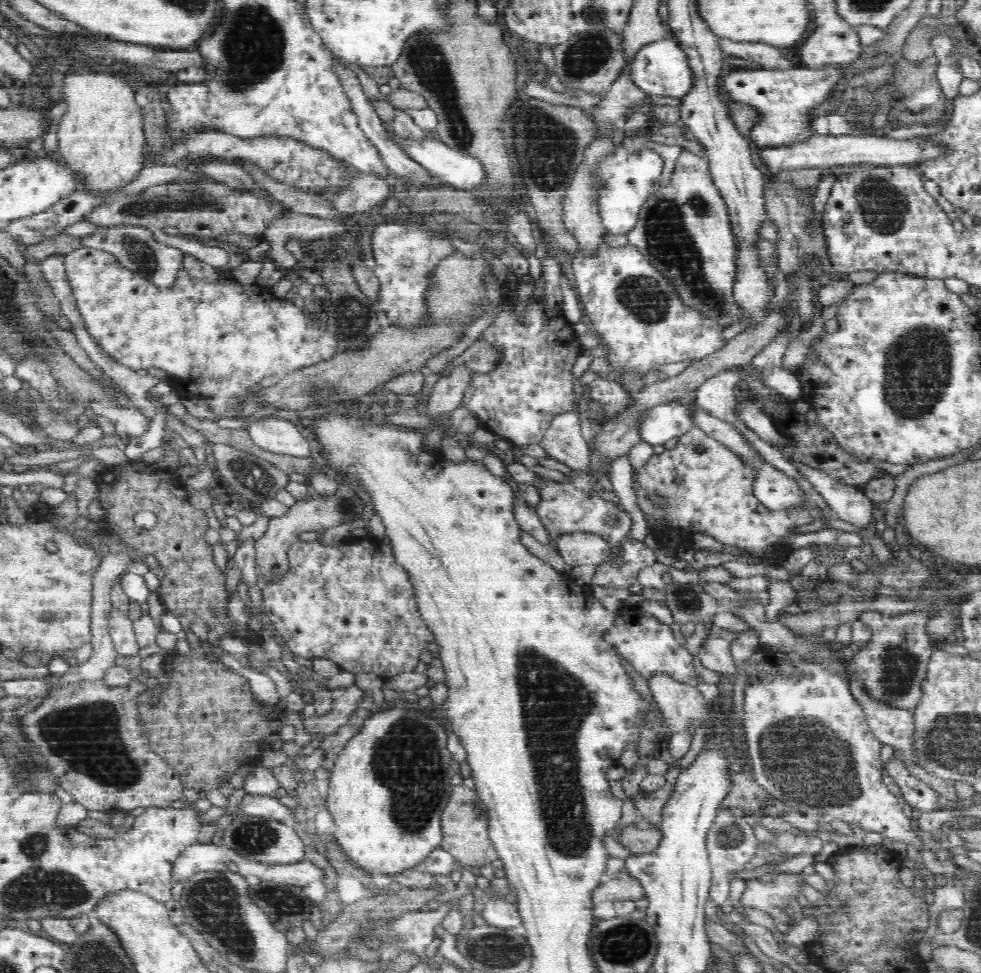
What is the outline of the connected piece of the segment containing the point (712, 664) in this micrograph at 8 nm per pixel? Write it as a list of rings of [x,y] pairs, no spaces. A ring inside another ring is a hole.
[[[709,634],[698,653],[705,669],[714,671],[721,677],[733,677],[738,674],[736,664],[730,654],[730,643],[718,635]]]

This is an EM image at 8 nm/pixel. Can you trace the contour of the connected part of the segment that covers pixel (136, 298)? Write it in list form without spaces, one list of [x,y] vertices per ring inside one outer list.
[[[82,247],[73,250],[70,254],[65,255],[65,271],[67,272],[67,282],[72,287],[72,293],[76,297],[76,305],[78,311],[82,314],[84,325],[88,329],[88,333],[98,341],[98,344],[110,356],[114,357],[116,362],[121,365],[126,365],[128,368],[134,369],[148,369],[161,368],[166,371],[168,382],[172,390],[174,390],[179,398],[195,398],[195,400],[204,400],[210,402],[212,411],[221,418],[234,419],[235,417],[245,417],[247,411],[240,409],[240,404],[247,395],[248,388],[258,385],[260,381],[270,375],[278,375],[280,377],[286,376],[289,372],[300,370],[315,364],[320,361],[330,360],[336,353],[338,353],[339,339],[338,336],[332,335],[332,332],[326,328],[322,330],[319,326],[313,326],[308,321],[308,310],[303,310],[292,304],[292,301],[286,299],[276,298],[269,288],[262,288],[258,284],[240,284],[238,281],[229,283],[216,282],[198,282],[190,278],[182,269],[177,276],[175,283],[171,288],[158,288],[143,276],[133,273],[129,268],[126,268],[120,261],[109,252],[92,247]]]

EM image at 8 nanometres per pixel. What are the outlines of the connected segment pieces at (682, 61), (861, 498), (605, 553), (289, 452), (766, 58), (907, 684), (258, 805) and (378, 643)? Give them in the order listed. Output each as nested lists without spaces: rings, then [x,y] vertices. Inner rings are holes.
[[[663,38],[652,44],[644,45],[644,48],[636,53],[634,60],[628,64],[628,75],[632,83],[649,95],[682,98],[693,84],[693,75],[689,70],[687,60],[676,40]]]
[[[789,456],[791,458],[791,462],[799,469],[799,472],[801,473],[802,477],[804,479],[808,480],[808,482],[812,483],[814,485],[814,489],[822,495],[822,498],[826,500],[826,503],[830,505],[830,508],[834,512],[834,516],[836,516],[837,523],[839,522],[850,522],[851,524],[856,524],[857,526],[870,526],[870,524],[875,523],[878,516],[875,516],[875,511],[873,508],[873,503],[868,496],[864,495],[864,492],[860,492],[860,489],[852,486],[847,486],[846,484],[840,484],[839,482],[836,482],[834,479],[831,478],[831,476],[828,476],[820,471],[818,469],[812,469],[809,467],[806,467],[804,464],[798,463],[798,461],[792,461],[792,456]]]
[[[592,532],[564,534],[556,546],[557,552],[570,566],[600,565],[612,556],[612,547],[604,537]]]
[[[272,415],[254,422],[246,430],[253,444],[273,454],[298,459],[310,457],[308,440],[288,420],[280,420]]]
[[[728,38],[720,40],[720,46],[726,56],[739,57],[740,59],[756,60],[764,68],[791,69],[792,62],[788,62],[778,47],[764,42],[733,42]]]
[[[864,611],[859,619],[868,624],[872,631],[872,640],[858,648],[858,652],[850,658],[850,664],[854,668],[854,672],[849,670],[848,674],[856,674],[855,678],[864,680],[862,682],[864,691],[871,696],[872,699],[884,702],[888,706],[912,711],[923,696],[922,684],[927,678],[928,660],[934,649],[935,643],[930,643],[930,635],[926,632],[926,623],[928,622],[928,611],[912,611],[898,616],[884,616],[879,612]]]
[[[245,794],[238,808],[244,815],[256,815],[269,819],[276,819],[282,823],[286,819],[290,819],[290,824],[294,825],[294,809],[289,809],[277,797],[271,796],[254,796]],[[289,814],[293,814],[292,818],[288,818]],[[293,820],[293,822],[291,822]]]
[[[368,537],[362,539],[358,544],[324,546],[318,541],[302,542],[302,540],[298,540],[288,550],[286,560],[288,560],[288,566],[290,567],[290,570],[286,572],[286,576],[282,576],[278,582],[268,582],[261,590],[261,594],[263,596],[266,616],[268,616],[273,628],[277,630],[279,636],[283,638],[294,655],[309,659],[316,657],[332,659],[332,661],[338,664],[341,671],[346,671],[350,674],[358,674],[360,672],[366,674],[372,673],[377,677],[389,679],[402,672],[414,671],[415,666],[420,662],[420,654],[427,650],[426,646],[430,642],[435,642],[431,630],[425,624],[425,620],[418,610],[415,594],[413,594],[413,587],[411,586],[411,582],[409,582],[409,576],[400,564],[396,562],[396,559],[393,558],[391,547],[388,547],[386,542],[377,540],[374,537]]]

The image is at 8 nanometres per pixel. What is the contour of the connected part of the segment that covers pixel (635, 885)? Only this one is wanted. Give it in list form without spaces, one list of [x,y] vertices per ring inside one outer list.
[[[632,878],[609,879],[602,882],[601,886],[593,893],[593,905],[598,906],[603,902],[618,902],[618,900],[636,901],[646,895],[641,883]]]

